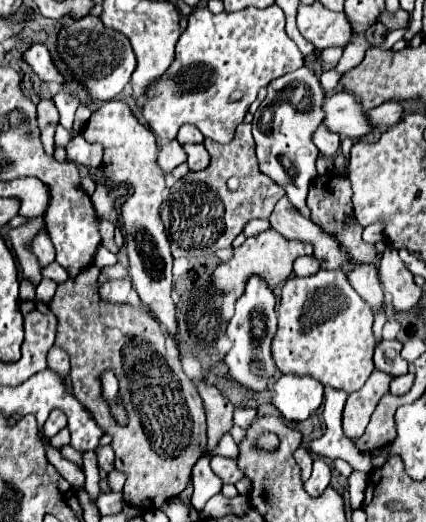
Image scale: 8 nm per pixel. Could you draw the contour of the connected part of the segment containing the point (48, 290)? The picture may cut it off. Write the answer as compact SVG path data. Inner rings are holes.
M43 279L37 287L37 299L43 301L43 303L51 303L53 295L55 295L55 289L57 289L57 283L55 281L49 281L49 279Z

